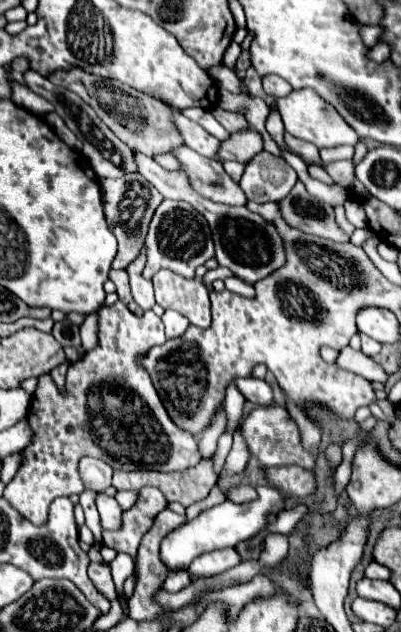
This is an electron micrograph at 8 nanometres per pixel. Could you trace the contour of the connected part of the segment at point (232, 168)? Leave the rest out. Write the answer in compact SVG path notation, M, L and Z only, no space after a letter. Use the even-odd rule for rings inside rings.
M225 161L223 167L225 167L225 171L229 173L229 177L231 177L235 183L239 183L239 179L241 179L245 167L243 167L241 163L237 163L237 161Z

